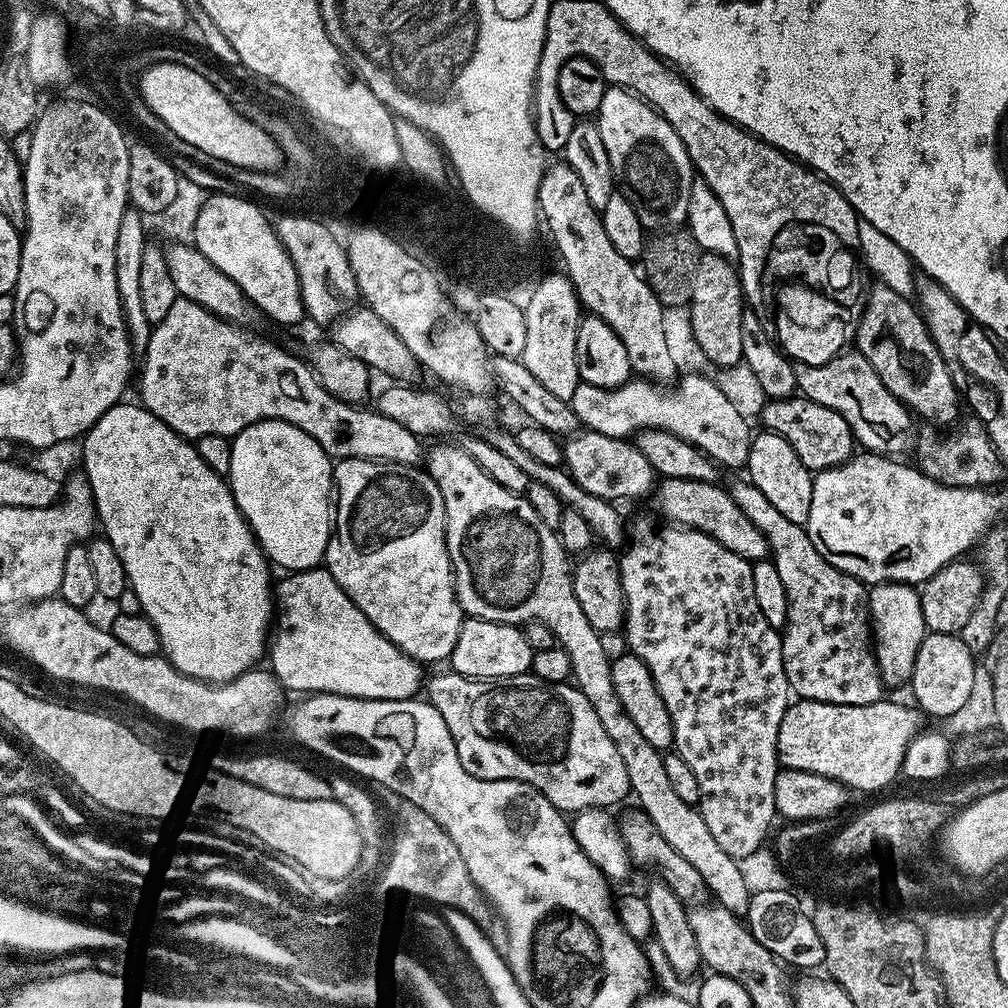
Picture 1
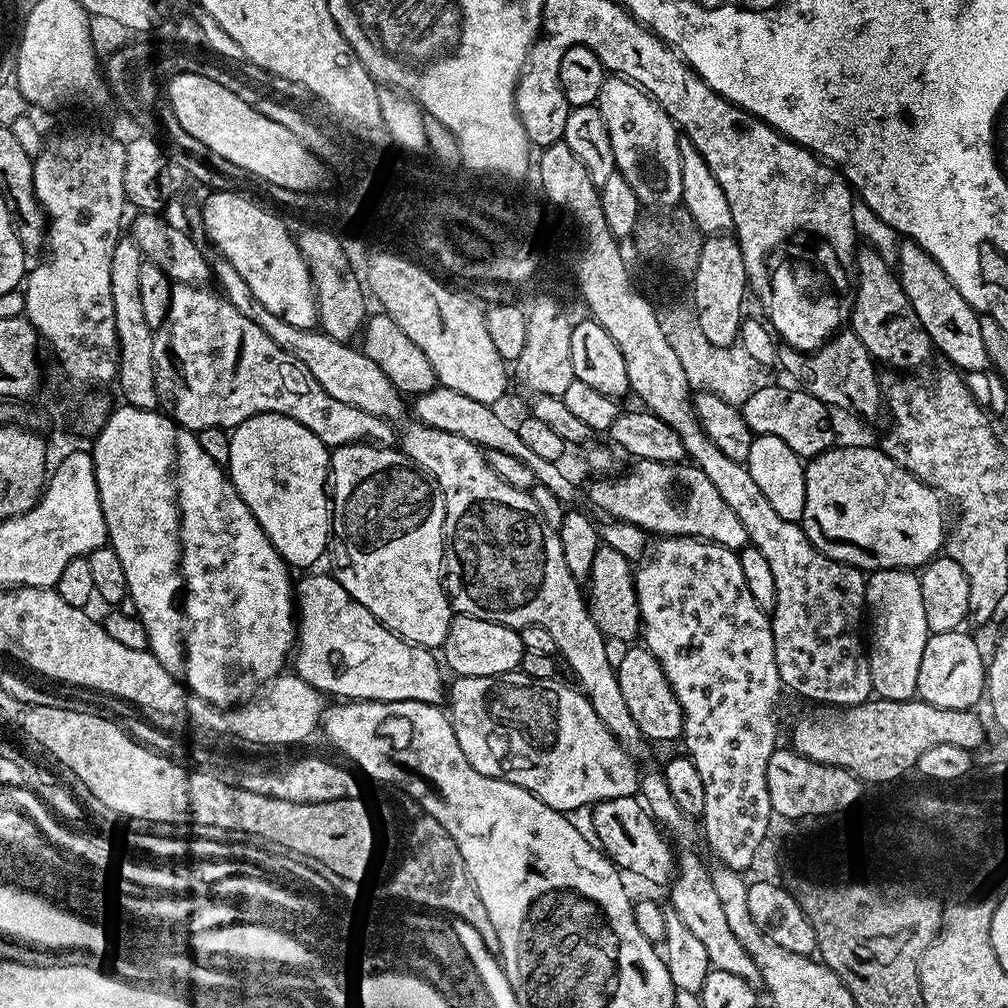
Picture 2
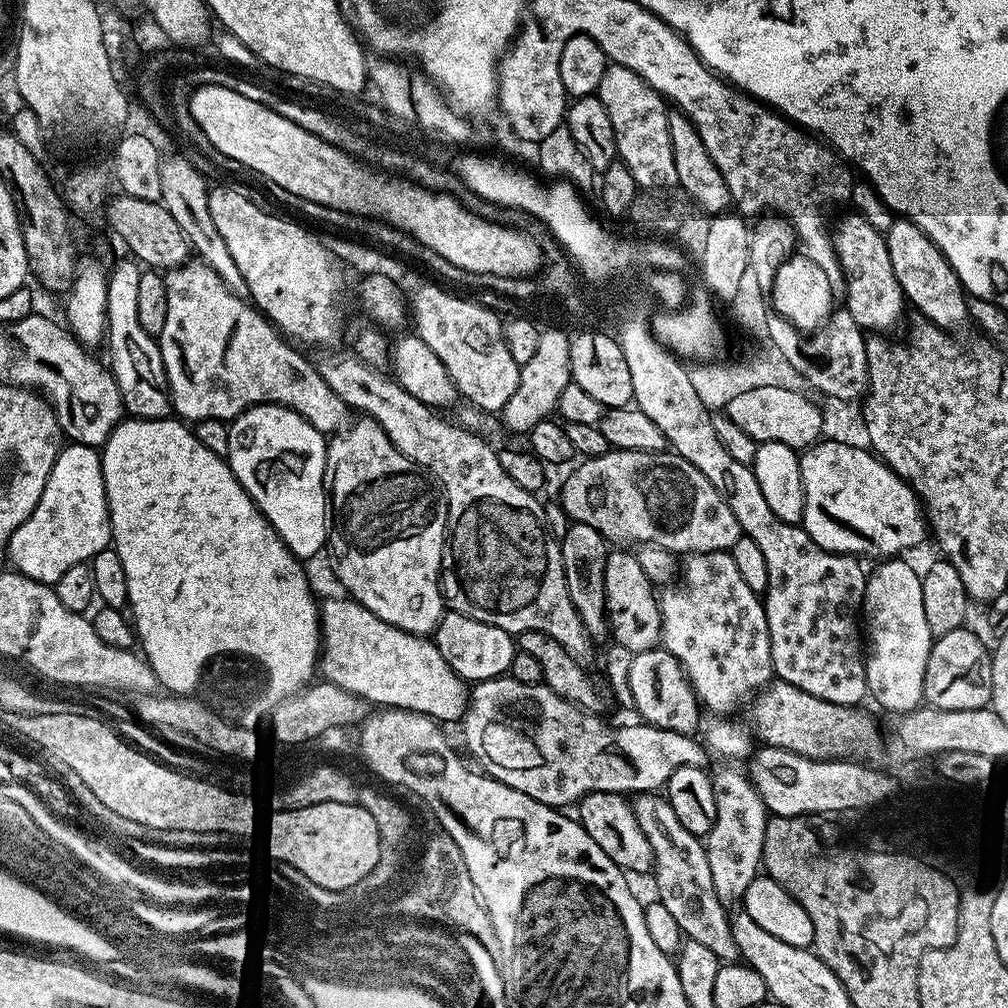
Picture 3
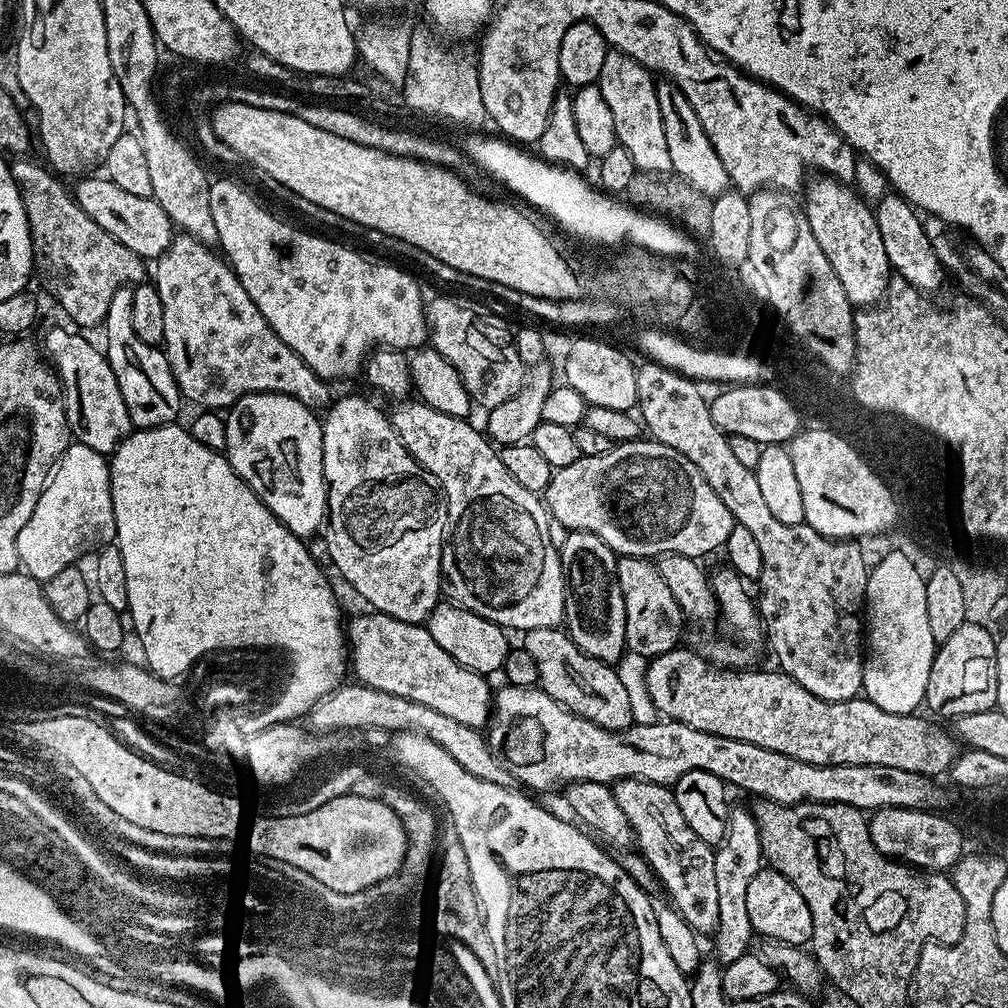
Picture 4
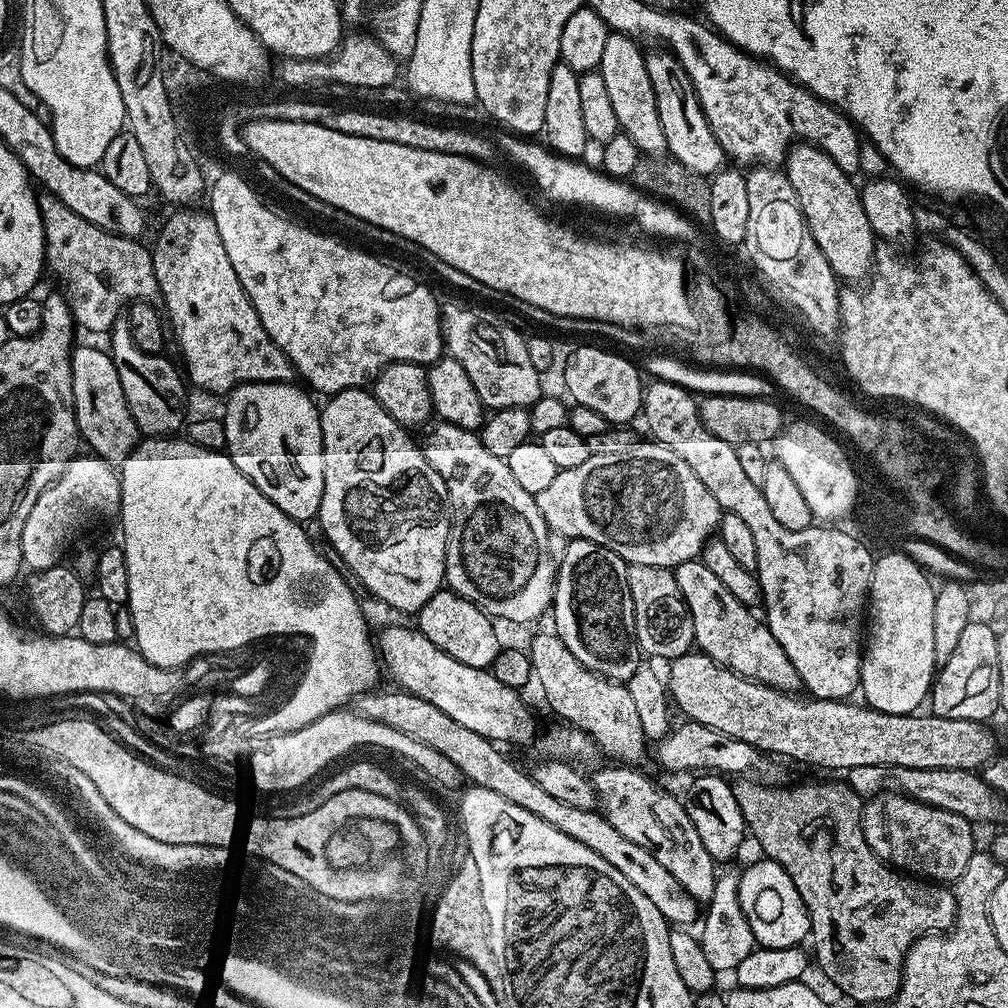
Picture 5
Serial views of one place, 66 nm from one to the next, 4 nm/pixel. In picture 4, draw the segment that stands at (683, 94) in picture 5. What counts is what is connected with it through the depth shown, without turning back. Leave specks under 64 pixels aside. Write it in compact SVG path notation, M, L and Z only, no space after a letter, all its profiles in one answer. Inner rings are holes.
M667 78L657 83L656 93L658 110L662 110L662 126L666 129L666 150L670 150L672 172L703 196L715 198L729 191L730 181L722 166L722 158L718 158L714 146L710 146L710 138L706 138L706 130L702 130L702 122L698 122L698 114L694 114L694 106L690 106L686 94Z

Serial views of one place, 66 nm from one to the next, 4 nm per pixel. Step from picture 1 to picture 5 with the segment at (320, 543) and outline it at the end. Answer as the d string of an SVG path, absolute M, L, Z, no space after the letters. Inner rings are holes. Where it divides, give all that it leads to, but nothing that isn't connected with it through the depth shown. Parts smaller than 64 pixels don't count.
M250 382L240 384L227 393L228 405L222 411L226 430L227 453L234 466L278 506L290 518L301 522L315 517L320 510L322 490L324 489L324 443L320 425L320 408L311 400L303 387L295 388L295 383Z

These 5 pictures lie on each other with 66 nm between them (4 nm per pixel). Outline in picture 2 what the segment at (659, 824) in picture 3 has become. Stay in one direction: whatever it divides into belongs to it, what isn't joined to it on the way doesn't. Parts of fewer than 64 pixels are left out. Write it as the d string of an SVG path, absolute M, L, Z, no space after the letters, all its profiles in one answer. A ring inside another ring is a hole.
M684 850L678 856L678 871L670 885L672 900L670 906L686 922L690 931L702 942L706 949L706 958L710 958L712 968L727 970L729 974L735 974L753 986L761 983L758 966L754 966L754 958L746 954L742 942L738 942L737 936L730 931L730 925L726 922L726 913L722 911L722 902L718 902L718 894L714 891L712 875L709 865L704 865L694 853Z

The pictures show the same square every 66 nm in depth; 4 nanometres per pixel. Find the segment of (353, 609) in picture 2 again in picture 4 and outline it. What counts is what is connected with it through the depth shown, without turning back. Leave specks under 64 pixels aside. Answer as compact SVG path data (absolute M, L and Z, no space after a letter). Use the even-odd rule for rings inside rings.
M368 610L365 616L356 616L346 624L346 644L350 649L350 668L354 673L356 671L355 679L359 683L373 688L374 690L384 690L386 694L396 694L398 698L409 699L410 702L420 702L422 706L428 706L430 710L438 710L441 714L446 714L446 718L454 718L457 722L462 722L471 728L483 729L489 723L492 715L492 706L494 703L494 692L490 687L488 689L489 681L485 677L480 676L474 670L470 670L466 666L462 666L458 662L454 662L454 658L450 658L450 654L446 654L446 650L442 650L442 646L438 646L438 642L434 642L434 638L430 638L427 627L424 624L411 624L410 622L402 622L393 616L387 616L384 612L375 610Z

